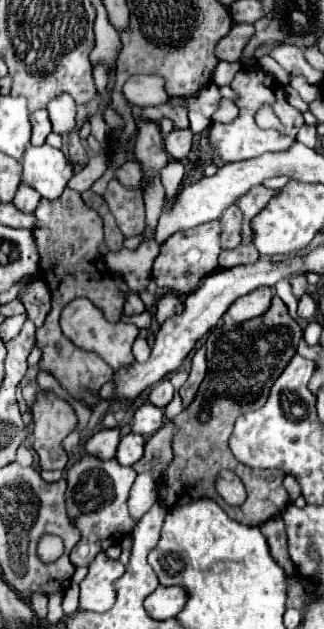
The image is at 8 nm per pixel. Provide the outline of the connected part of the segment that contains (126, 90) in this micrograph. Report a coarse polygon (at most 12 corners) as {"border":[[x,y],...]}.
{"border":[[132,75],[122,93],[136,107],[168,101],[164,79]]}

